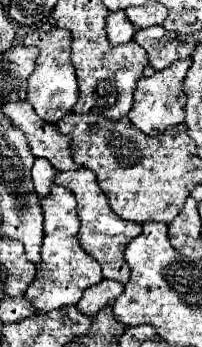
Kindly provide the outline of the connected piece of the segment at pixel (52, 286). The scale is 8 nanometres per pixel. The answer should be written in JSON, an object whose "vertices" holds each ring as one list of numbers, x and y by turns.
{"vertices":[[54,184,50,188,50,194,42,198,42,210,44,210,42,266,40,266,40,272,36,274,36,280,30,284,26,298,40,312,50,312,56,308,76,304,88,286,94,286,102,280,102,272,100,272,100,264,78,244,78,238,76,238,78,216,76,216,76,200,72,192,64,186]]}

